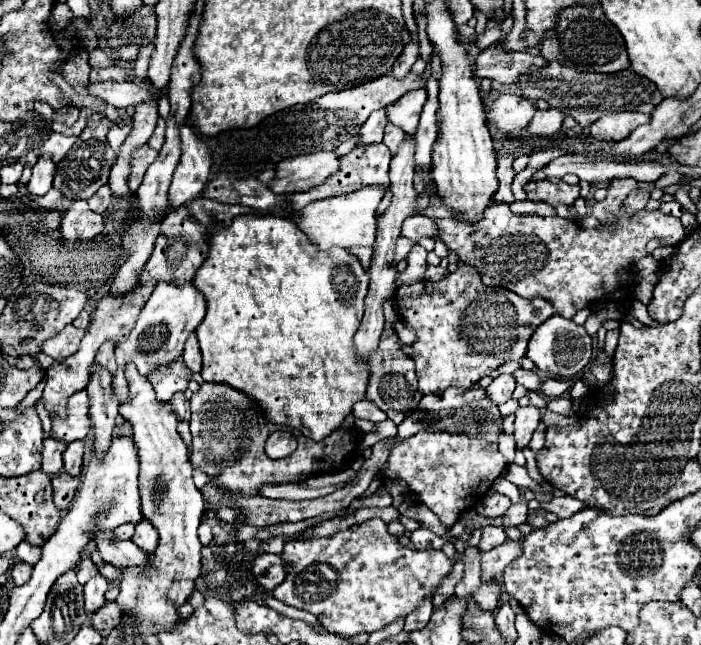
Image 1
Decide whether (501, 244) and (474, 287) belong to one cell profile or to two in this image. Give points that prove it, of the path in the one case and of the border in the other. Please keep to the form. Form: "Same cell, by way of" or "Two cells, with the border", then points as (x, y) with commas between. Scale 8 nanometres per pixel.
Two cells, with the border (460, 262), (468, 263), (468, 266), (476, 268), (485, 285), (489, 287), (502, 287), (504, 290), (512, 291), (525, 299), (532, 299)

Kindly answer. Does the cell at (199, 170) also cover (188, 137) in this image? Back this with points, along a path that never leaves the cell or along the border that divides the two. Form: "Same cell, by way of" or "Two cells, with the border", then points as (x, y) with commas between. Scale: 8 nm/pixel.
Same cell, by way of (199, 168)

